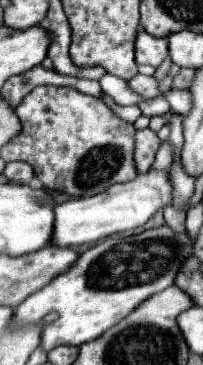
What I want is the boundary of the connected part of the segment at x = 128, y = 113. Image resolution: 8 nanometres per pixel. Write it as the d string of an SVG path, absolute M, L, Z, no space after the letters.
M106 99L106 105L108 105L116 115L124 117L124 119L130 121L130 123L134 123L134 121L140 117L140 109L138 109L138 107L120 107L120 105L114 105L112 99Z

